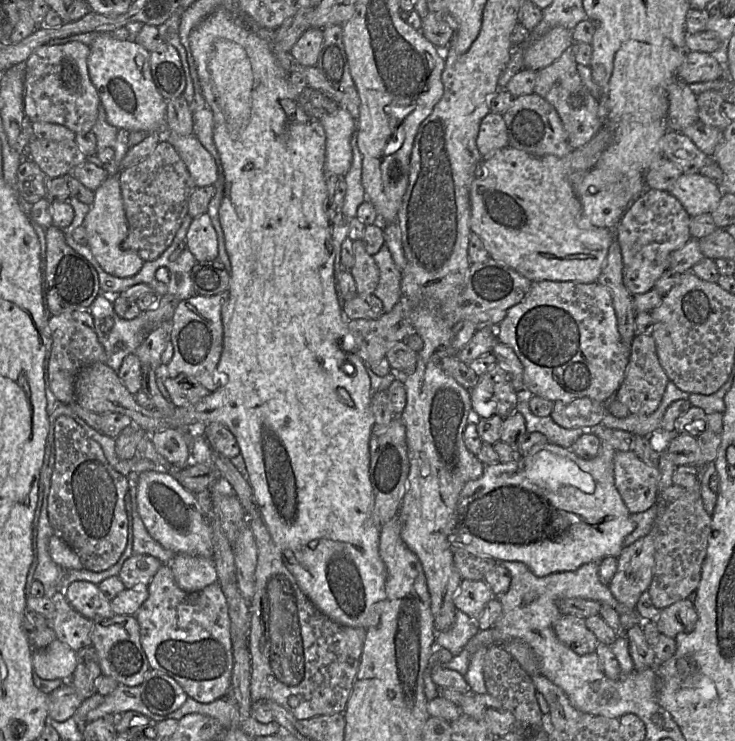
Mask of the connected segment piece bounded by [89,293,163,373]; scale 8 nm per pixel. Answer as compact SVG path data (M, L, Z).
M100 293L90 305L89 312L93 316L98 339L107 354L105 364L117 373L124 358L129 354L134 354L136 348L143 340L158 326L163 325L150 322L143 312L138 317L131 320L119 317L114 311L112 297L103 293Z

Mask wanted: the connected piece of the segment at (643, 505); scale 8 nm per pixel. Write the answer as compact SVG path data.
M616 451L615 486L630 513L648 510L658 503L660 472L644 463L633 451Z

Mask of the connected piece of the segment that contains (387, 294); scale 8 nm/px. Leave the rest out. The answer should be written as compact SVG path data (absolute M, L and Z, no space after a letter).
M385 244L373 255L373 259L379 269L379 282L374 294L382 301L386 313L392 310L402 296L401 271Z

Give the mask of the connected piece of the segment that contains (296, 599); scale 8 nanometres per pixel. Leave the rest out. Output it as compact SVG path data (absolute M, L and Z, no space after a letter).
M261 514L249 519L248 524L258 552L254 595L250 603L251 702L275 701L287 709L297 721L320 715L343 714L358 672L366 630L343 625L319 610L285 566Z

